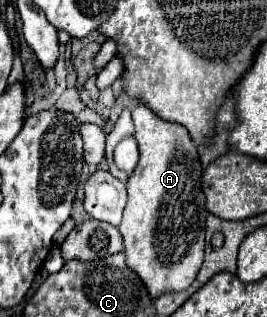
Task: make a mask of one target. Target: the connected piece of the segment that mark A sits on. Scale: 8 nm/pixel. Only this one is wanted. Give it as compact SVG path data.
M145 104L133 110L135 140L139 144L139 162L133 176L127 178L127 206L123 210L123 220L119 232L123 236L123 252L129 268L143 280L149 296L155 300L165 292L181 292L189 288L203 264L205 248L205 194L201 192L201 162L197 156L197 146L193 144L189 132L181 124L171 124L153 116Z

